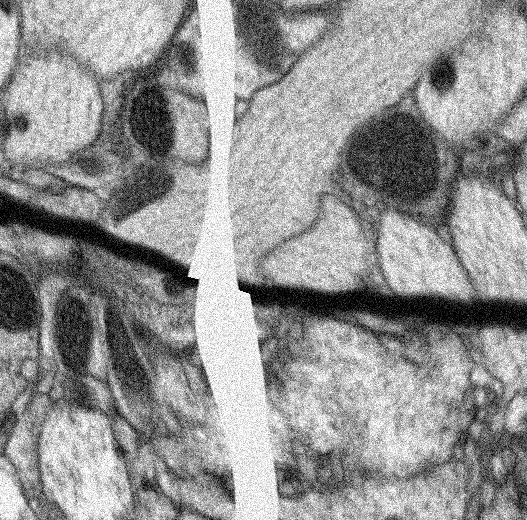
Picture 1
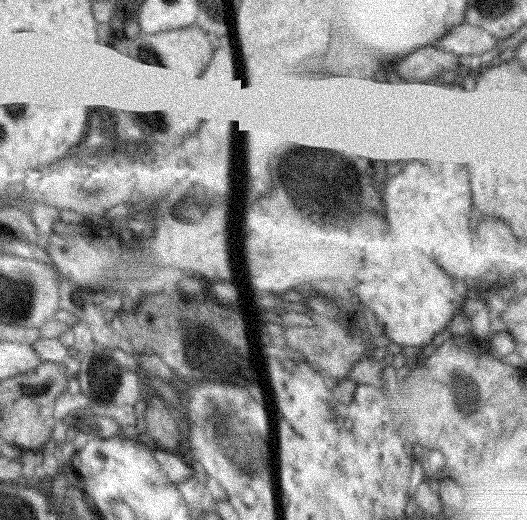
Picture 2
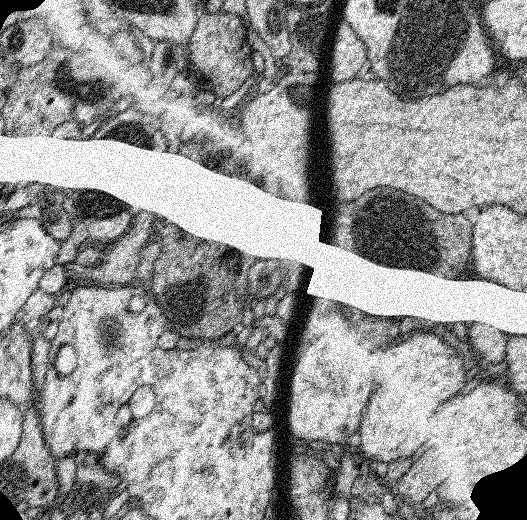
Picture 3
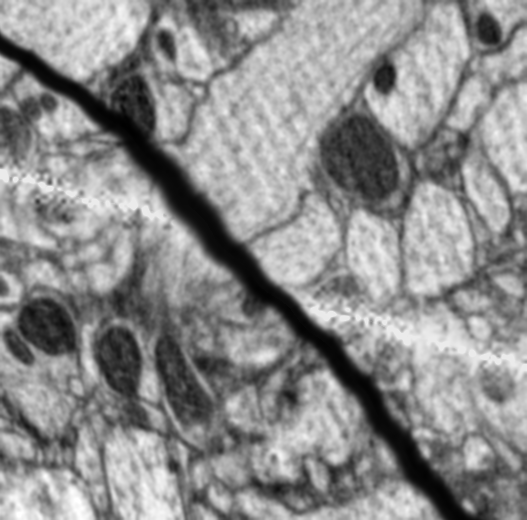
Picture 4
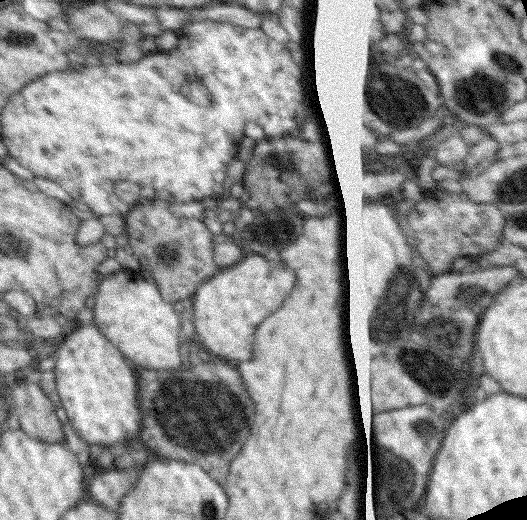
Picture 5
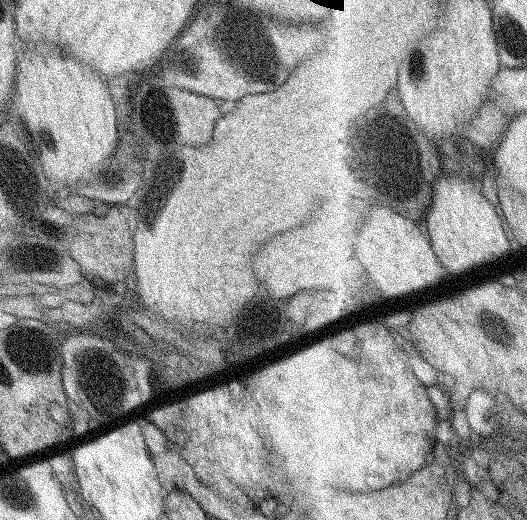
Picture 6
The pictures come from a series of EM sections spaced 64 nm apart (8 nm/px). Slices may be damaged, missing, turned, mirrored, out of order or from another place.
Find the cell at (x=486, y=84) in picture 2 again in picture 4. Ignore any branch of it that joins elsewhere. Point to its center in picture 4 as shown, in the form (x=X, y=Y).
(x=526, y=133)

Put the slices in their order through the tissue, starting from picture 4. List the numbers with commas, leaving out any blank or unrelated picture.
4, 1, 6, 5, 3, 2

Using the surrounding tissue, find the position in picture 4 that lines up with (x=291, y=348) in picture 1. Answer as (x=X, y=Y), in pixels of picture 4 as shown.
(x=305, y=360)

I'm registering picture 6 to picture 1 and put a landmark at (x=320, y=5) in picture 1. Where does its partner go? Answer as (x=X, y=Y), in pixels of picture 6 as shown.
(x=316, y=23)

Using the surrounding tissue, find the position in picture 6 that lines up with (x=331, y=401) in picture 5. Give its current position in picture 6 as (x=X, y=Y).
(x=270, y=131)

